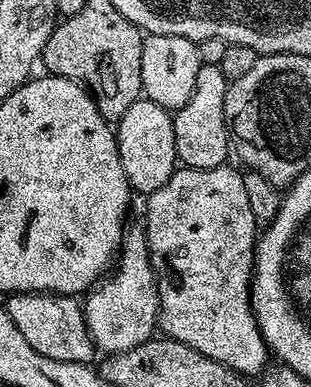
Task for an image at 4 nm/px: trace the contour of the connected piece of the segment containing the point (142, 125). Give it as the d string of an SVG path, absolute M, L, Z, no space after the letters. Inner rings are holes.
M141 98L122 114L115 125L116 145L122 158L122 170L128 179L128 186L136 194L147 194L166 186L176 173L178 161L174 150L173 113L158 106L158 102Z

